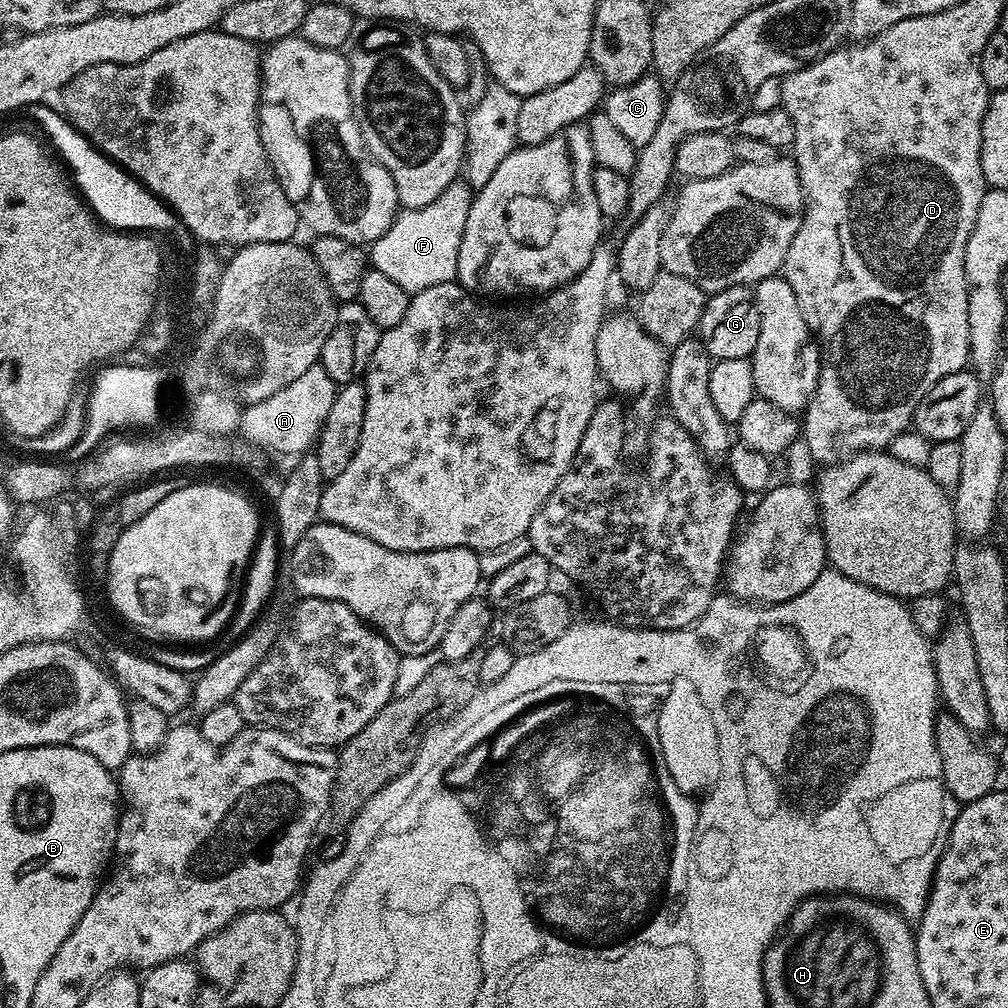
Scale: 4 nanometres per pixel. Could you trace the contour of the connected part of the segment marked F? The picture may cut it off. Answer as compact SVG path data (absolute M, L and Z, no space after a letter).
M458 178L453 184L446 186L446 190L442 190L442 194L438 194L438 198L430 202L430 206L397 211L390 230L386 230L382 238L370 245L371 267L382 270L386 278L398 282L398 286L402 286L402 290L410 294L421 292L430 286L453 283L458 270L458 246L462 246L462 230L466 230L466 214L470 214L473 195L473 189L463 179Z

